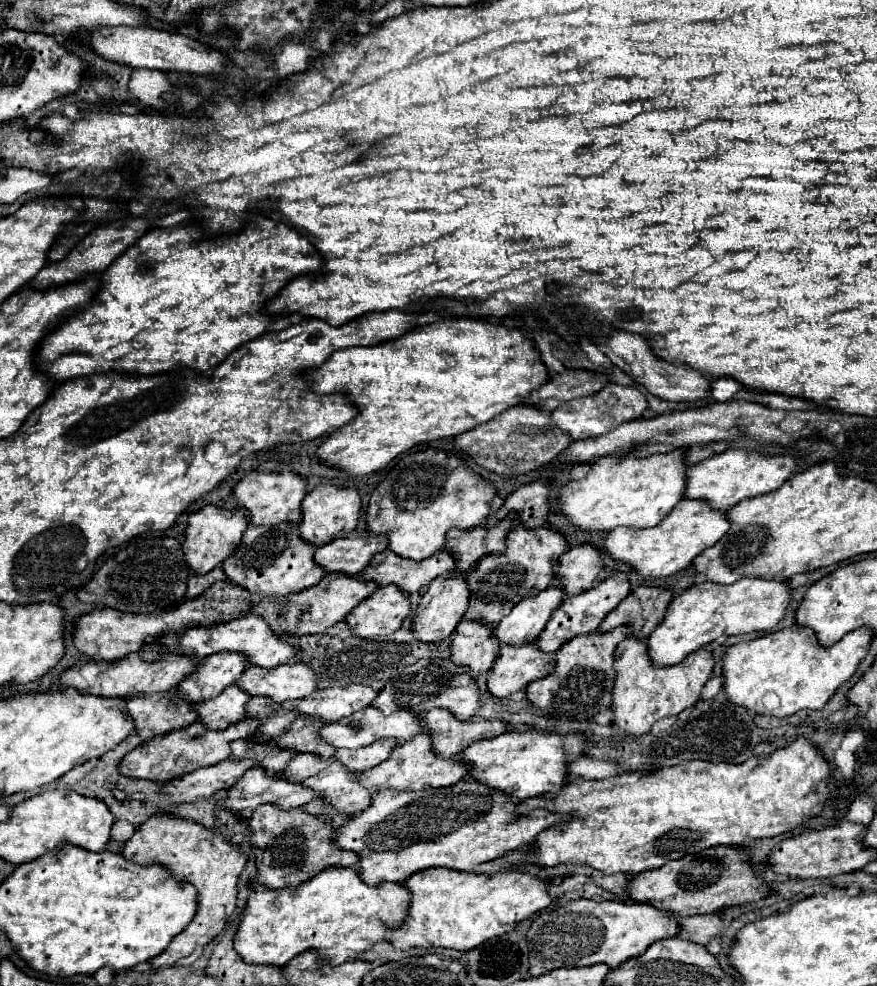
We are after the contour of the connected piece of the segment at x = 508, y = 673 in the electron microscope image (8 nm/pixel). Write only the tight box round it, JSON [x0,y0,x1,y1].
[487,641,555,697]

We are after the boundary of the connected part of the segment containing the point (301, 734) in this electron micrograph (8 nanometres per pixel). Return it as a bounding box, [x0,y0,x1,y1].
[273,717,335,757]

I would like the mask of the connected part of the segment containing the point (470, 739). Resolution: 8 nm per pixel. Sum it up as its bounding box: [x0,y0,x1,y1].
[419,709,511,757]

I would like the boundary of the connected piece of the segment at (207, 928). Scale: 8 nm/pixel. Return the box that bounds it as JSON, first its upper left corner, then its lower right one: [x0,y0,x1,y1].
[123,813,247,969]

